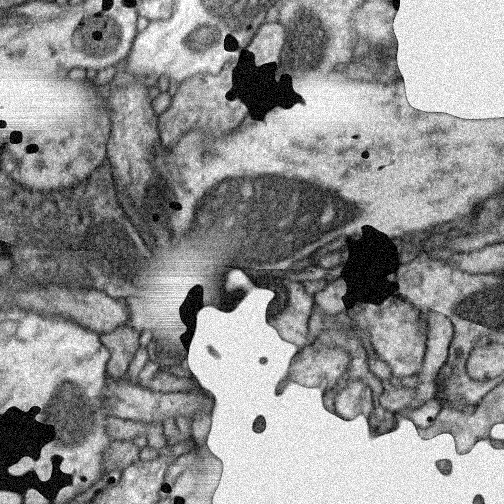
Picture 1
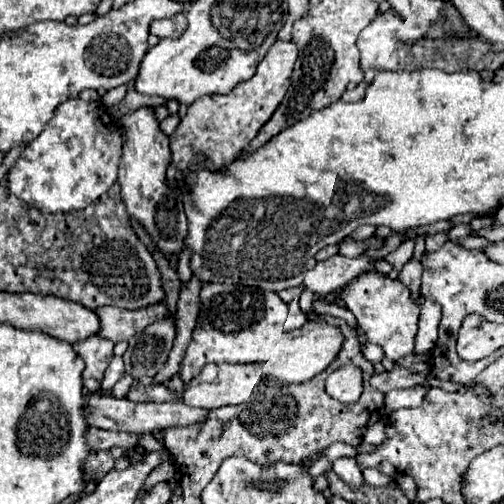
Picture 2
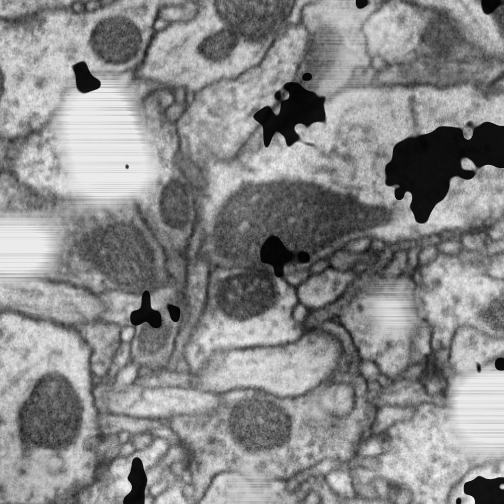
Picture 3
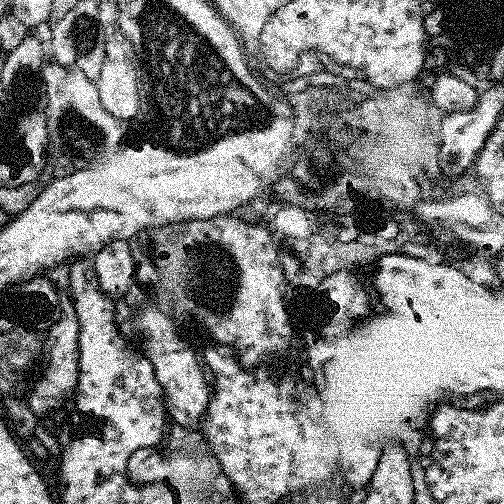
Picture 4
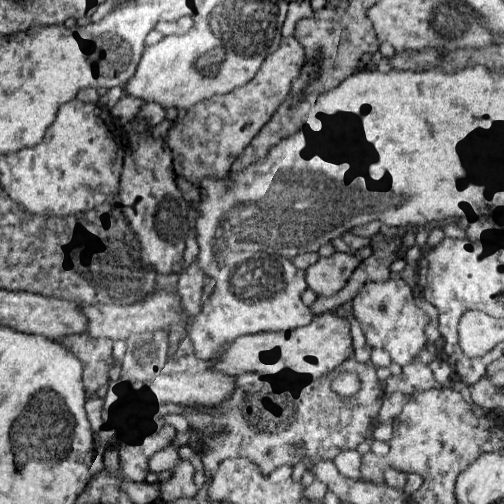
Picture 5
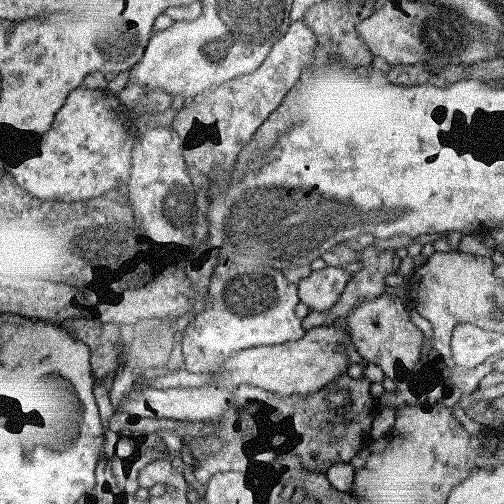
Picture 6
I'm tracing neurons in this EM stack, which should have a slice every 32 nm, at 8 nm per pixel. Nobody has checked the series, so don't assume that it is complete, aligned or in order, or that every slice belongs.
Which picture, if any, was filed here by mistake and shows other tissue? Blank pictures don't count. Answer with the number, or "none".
4

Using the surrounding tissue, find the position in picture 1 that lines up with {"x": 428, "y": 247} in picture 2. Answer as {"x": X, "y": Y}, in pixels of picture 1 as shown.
{"x": 403, "y": 257}

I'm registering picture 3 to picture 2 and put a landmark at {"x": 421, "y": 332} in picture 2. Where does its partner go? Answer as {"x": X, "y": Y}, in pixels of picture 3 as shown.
{"x": 414, "y": 347}

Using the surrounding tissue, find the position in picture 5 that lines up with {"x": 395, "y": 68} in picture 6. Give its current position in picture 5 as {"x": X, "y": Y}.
{"x": 403, "y": 53}

